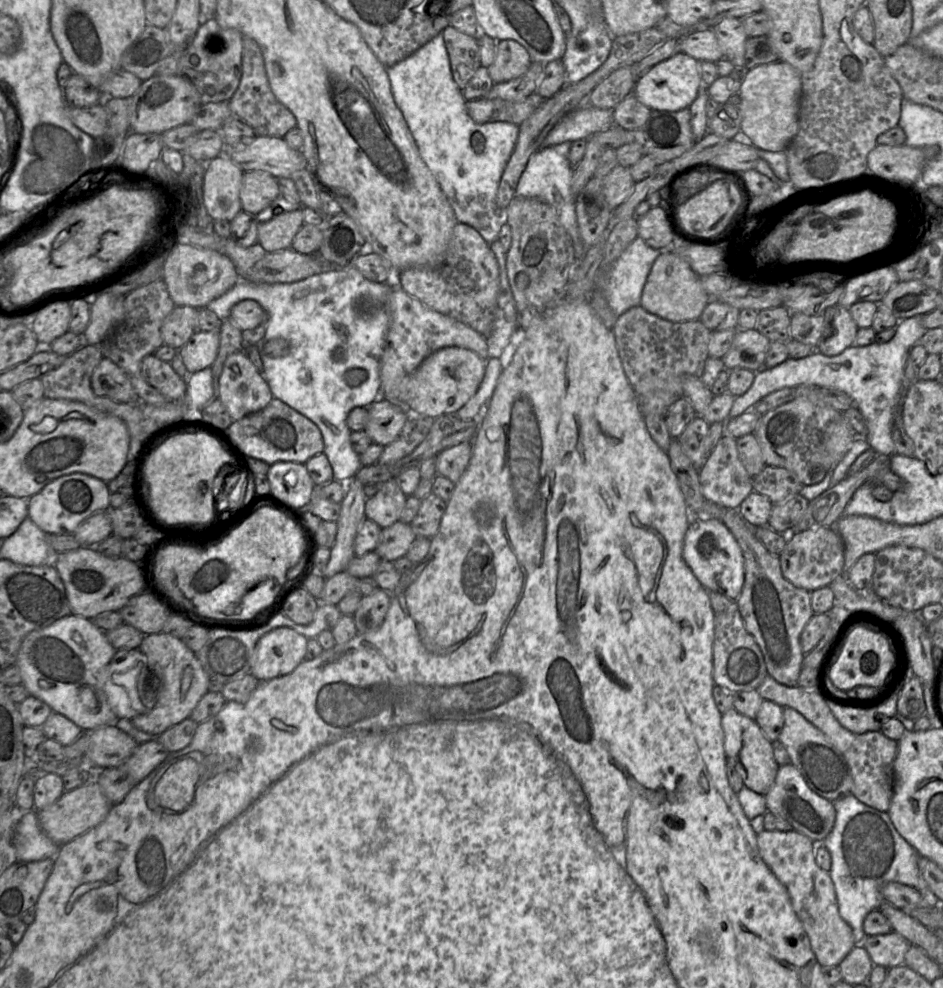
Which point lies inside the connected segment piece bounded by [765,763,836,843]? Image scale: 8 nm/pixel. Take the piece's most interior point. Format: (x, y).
(790, 798)

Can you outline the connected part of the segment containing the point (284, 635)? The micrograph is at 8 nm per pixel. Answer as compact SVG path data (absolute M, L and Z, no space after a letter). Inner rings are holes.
M292 628L269 631L257 643L251 674L261 682L293 672L306 658L307 644L308 638Z

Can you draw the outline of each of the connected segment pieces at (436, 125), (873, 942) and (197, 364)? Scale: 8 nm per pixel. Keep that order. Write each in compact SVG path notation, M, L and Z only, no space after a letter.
M443 32L409 57L387 68L387 73L396 105L404 115L422 159L453 208L457 221L473 227L489 245L492 244L499 239L501 227L508 223L506 208L497 205L496 197L503 172L515 149L520 126L505 121L477 124L472 120L466 110L463 92L452 77Z
M893 931L867 935L861 945L867 950L874 965L887 969L904 965L905 954L911 946L903 936Z
M220 329L196 331L178 350L189 374L211 368L220 346Z

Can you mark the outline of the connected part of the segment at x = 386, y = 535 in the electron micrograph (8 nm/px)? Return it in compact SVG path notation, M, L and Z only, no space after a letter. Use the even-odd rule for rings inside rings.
M397 521L382 529L379 545L374 552L382 560L394 562L407 554L416 537L410 524Z

